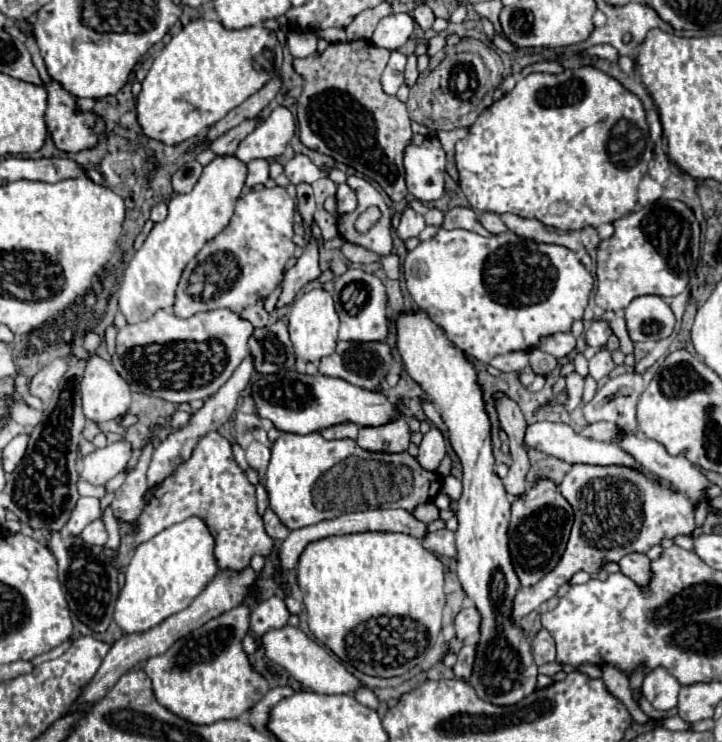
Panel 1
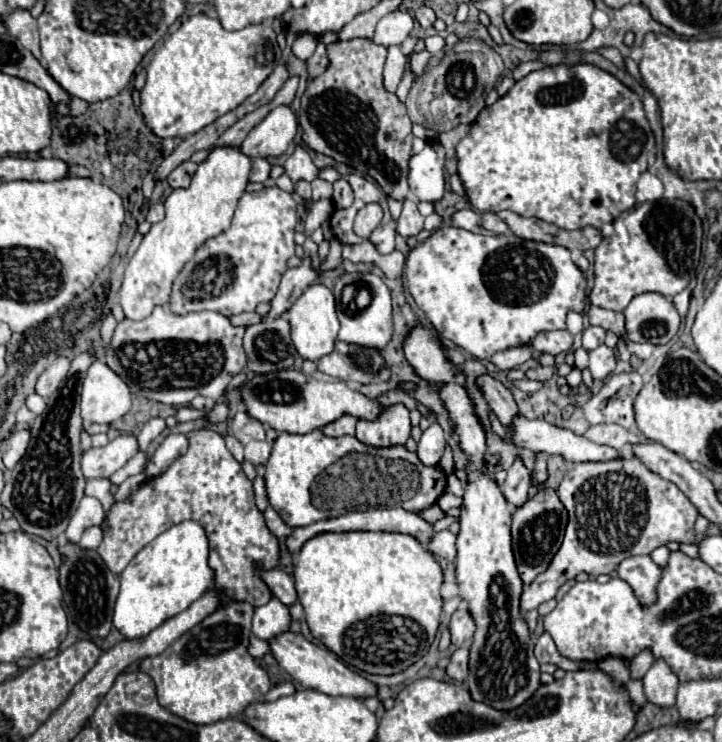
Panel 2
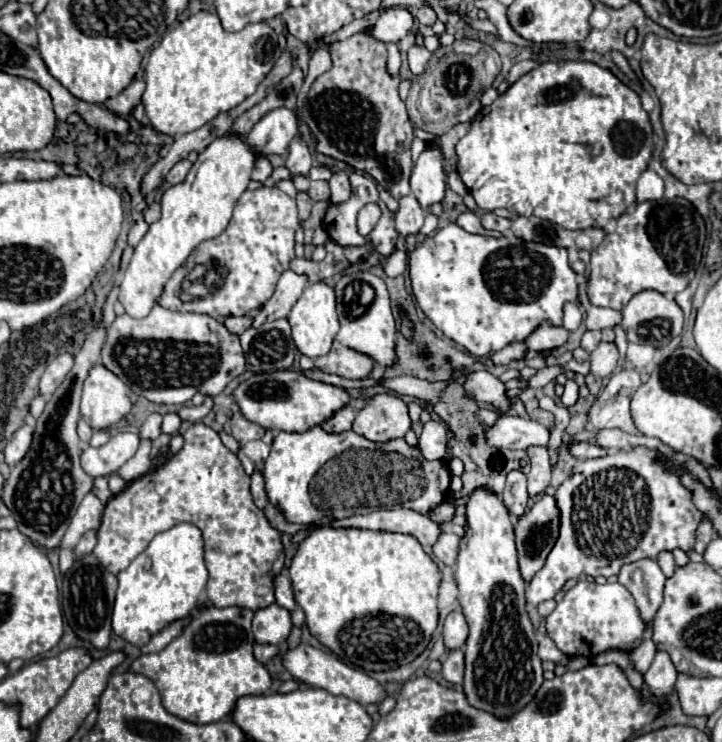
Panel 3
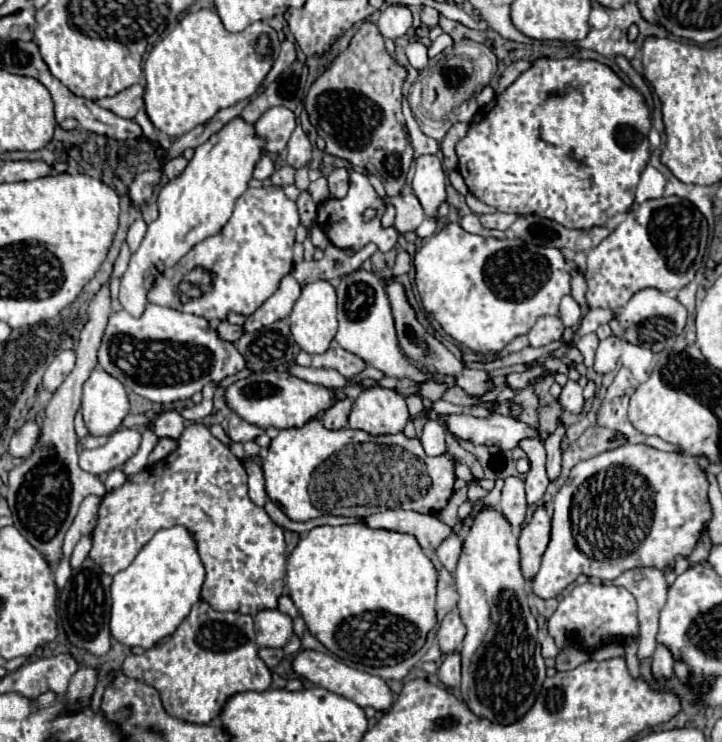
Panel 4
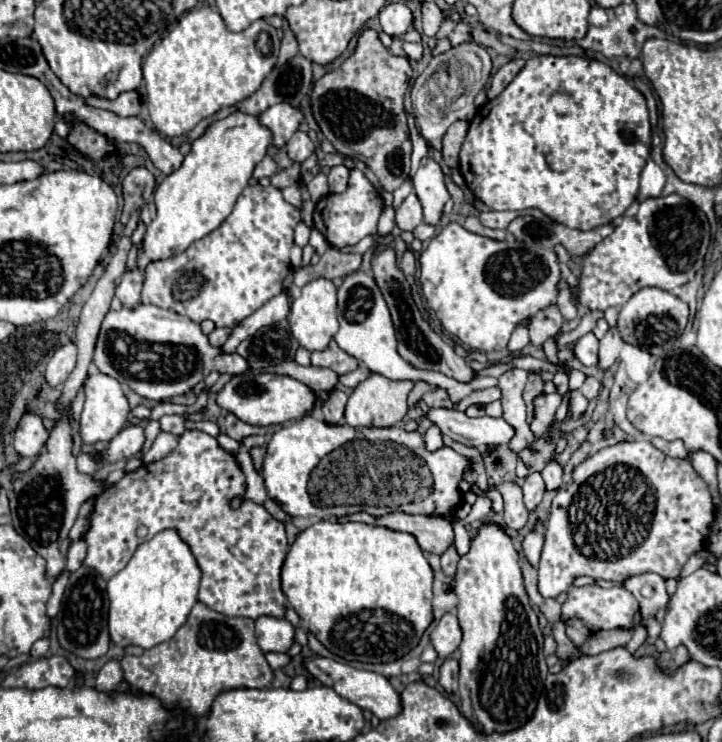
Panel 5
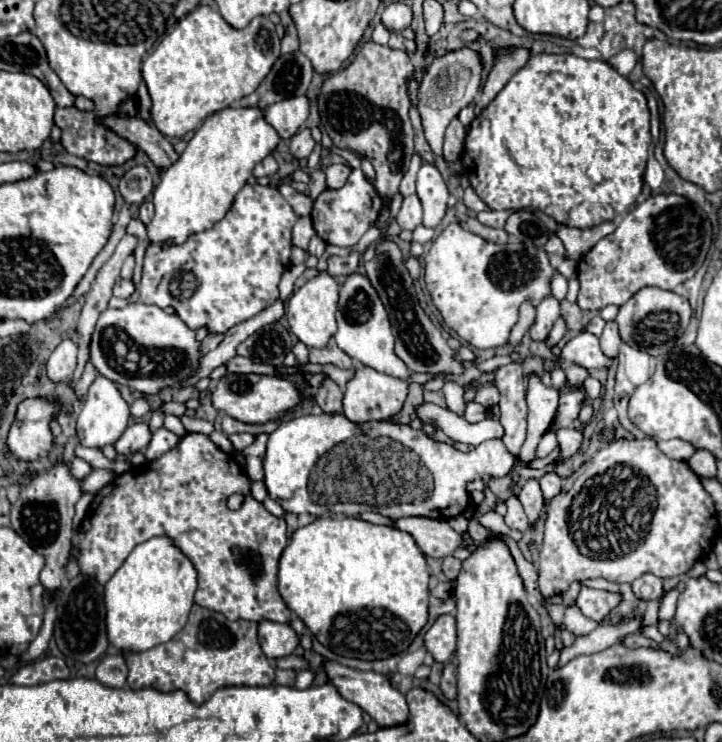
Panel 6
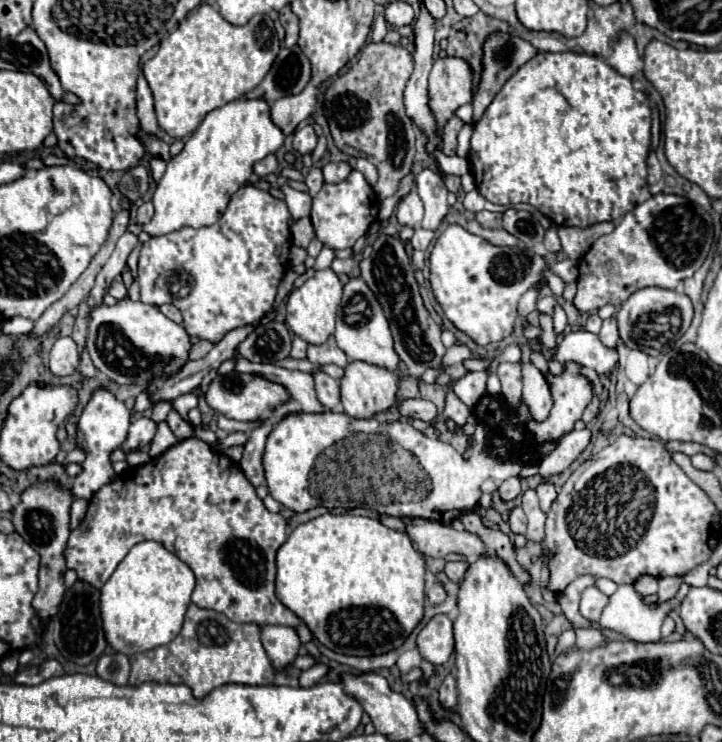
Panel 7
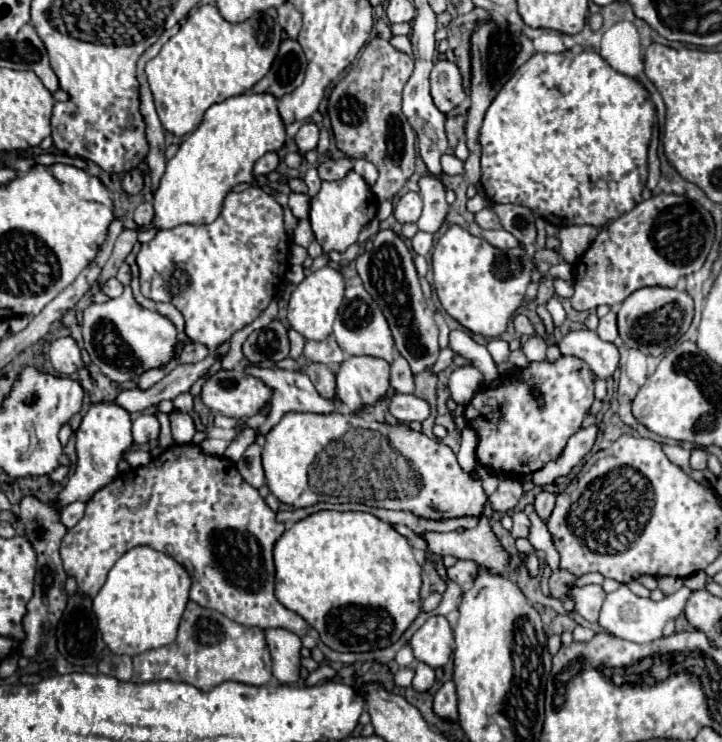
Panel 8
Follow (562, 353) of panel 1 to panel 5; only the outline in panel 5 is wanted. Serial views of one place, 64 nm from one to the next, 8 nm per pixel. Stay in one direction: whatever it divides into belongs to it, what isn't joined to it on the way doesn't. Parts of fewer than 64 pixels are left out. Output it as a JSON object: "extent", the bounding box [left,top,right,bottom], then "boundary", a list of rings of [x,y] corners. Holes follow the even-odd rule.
{"extent":[530,306,564,348],"boundary":[[[550,306],[546,310],[540,310],[530,322],[530,342],[532,342],[532,346],[540,348],[546,340],[558,336],[560,330],[562,330],[562,322],[564,322],[564,318],[562,318],[558,306]]]}

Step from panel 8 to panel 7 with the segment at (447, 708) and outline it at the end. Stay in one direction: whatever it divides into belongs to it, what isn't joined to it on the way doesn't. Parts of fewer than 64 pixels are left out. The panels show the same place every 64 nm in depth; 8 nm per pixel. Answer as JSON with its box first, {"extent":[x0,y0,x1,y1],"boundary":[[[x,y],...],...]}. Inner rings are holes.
{"extent":[440,674,457,708],"boundary":[[[448,674],[440,686],[440,702],[446,706],[446,708],[456,708],[457,705],[457,688],[456,680],[452,674]]]}

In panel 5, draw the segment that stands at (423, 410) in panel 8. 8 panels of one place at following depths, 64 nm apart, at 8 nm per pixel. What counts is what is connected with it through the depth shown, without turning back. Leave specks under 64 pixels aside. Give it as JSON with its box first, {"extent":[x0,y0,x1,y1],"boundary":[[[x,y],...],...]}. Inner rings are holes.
{"extent":[428,408,516,446],"boundary":[[[432,408],[428,418],[442,430],[442,434],[466,446],[508,446],[516,430],[504,418],[470,418],[464,412],[448,408]]]}

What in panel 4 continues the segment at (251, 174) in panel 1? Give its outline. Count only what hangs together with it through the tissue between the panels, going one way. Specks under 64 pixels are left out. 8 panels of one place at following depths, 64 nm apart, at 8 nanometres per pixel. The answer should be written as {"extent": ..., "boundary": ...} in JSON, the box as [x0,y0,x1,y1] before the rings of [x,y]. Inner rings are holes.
{"extent":[254,156,274,180],"boundary":[[[262,156],[260,162],[254,168],[254,178],[256,180],[266,180],[266,178],[270,178],[272,172],[274,172],[274,162],[268,156]]]}

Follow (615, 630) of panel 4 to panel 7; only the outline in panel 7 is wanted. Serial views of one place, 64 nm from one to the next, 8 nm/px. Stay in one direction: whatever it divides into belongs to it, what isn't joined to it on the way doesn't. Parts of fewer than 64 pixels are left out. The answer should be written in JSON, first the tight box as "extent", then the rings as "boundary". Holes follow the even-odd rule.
{"extent":[580,586,608,622],"boundary":[[[588,586],[582,592],[582,598],[580,598],[580,612],[588,620],[598,622],[600,620],[600,614],[602,614],[602,610],[604,610],[606,604],[608,604],[608,596],[602,594],[596,586]]]}

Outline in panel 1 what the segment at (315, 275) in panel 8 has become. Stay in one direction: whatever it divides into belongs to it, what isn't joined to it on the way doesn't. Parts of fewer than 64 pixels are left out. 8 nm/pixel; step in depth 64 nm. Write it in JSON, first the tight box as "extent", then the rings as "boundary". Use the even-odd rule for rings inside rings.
{"extent":[288,288,340,364],"boundary":[[[314,288],[304,296],[300,296],[298,300],[294,300],[288,316],[288,332],[290,332],[290,340],[296,356],[302,358],[304,362],[316,364],[320,358],[334,354],[336,342],[338,342],[338,326],[340,326],[340,320],[334,310],[334,300],[324,288]]]}

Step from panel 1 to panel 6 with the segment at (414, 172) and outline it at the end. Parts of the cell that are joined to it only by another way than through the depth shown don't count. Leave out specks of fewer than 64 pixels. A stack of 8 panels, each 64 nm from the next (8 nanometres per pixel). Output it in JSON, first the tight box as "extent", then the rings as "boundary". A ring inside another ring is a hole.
{"extent":[416,162,450,228],"boundary":[[[422,162],[418,178],[416,178],[416,194],[424,208],[422,224],[428,228],[436,228],[446,214],[446,202],[450,194],[440,170],[434,164]]]}

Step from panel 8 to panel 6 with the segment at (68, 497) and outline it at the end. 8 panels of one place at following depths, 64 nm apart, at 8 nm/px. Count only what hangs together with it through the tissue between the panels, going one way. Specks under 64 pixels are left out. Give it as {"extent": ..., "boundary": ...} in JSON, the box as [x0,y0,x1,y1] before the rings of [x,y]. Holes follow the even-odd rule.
{"extent":[78,376,130,494],"boundary":[[[96,376],[94,382],[90,384],[90,390],[86,394],[86,402],[84,408],[78,416],[78,438],[82,446],[106,446],[106,444],[114,444],[120,434],[126,430],[130,420],[130,408],[126,404],[126,400],[122,398],[116,382],[104,378],[104,376]],[[92,470],[92,474],[82,480],[82,490],[90,494],[98,494],[112,480],[114,480],[114,474],[110,470]]]}

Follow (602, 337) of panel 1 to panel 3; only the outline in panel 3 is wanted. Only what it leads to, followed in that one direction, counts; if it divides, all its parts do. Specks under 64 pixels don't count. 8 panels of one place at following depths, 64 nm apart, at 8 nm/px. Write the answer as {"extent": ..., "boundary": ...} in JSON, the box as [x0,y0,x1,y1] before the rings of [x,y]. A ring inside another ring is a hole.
{"extent":[580,330,602,352],"boundary":[[[586,330],[584,336],[582,336],[582,344],[580,346],[586,352],[592,352],[600,342],[602,342],[602,332],[600,330]]]}

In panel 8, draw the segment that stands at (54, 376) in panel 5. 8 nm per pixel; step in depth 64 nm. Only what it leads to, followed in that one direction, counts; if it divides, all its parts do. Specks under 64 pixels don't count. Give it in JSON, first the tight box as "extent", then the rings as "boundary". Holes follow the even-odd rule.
{"extent":[50,336,82,376],"boundary":[[[72,336],[58,338],[50,344],[50,362],[52,368],[64,376],[70,376],[72,372],[82,368],[82,358],[80,358],[80,348]]]}

